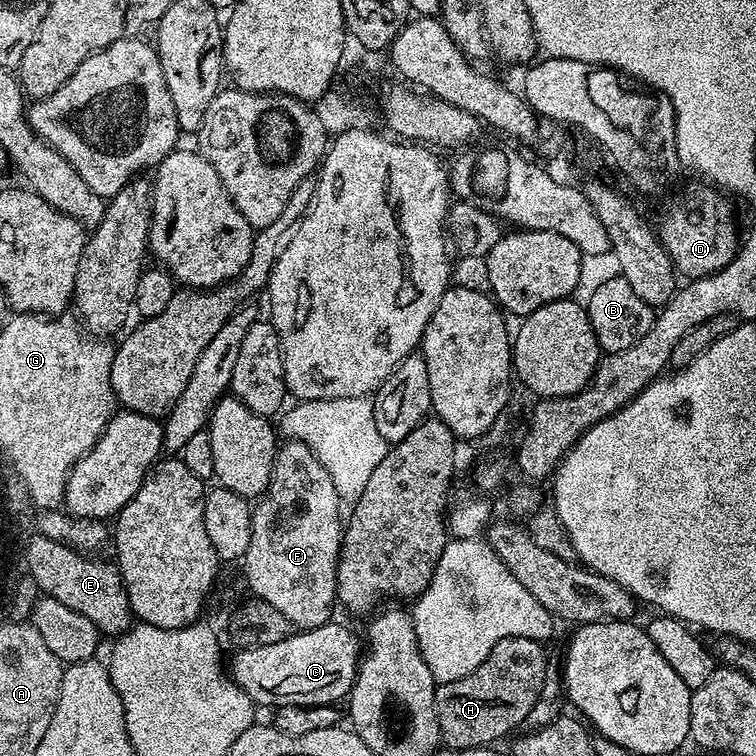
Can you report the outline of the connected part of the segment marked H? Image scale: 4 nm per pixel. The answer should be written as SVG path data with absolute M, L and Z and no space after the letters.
M502 638L488 660L466 678L441 684L436 689L436 713L440 739L450 748L482 748L495 745L511 728L520 728L526 714L538 702L544 681L545 645L530 638Z

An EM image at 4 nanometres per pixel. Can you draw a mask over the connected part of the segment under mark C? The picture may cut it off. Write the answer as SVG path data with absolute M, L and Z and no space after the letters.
M329 622L318 626L317 628L305 628L303 630L293 631L291 636L282 638L282 642L274 642L274 646L258 646L257 648L241 648L235 654L232 664L230 660L230 675L239 688L249 698L252 699L253 705L260 706L260 704L272 704L276 708L282 706L290 706L291 704L297 704L299 708L309 708L315 704L336 704L337 702L343 701L347 697L348 693L352 690L352 683L356 681L356 670L362 659L362 640L355 636L350 629L344 624L336 624L337 622Z

